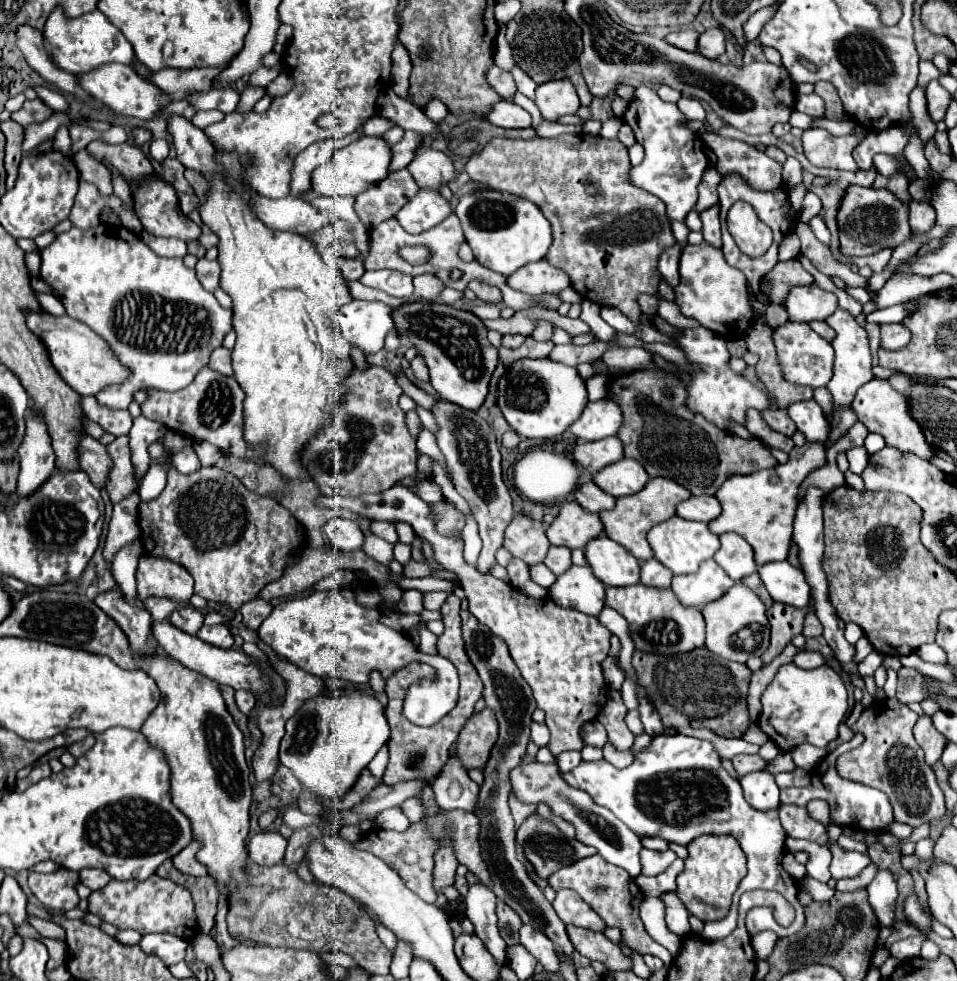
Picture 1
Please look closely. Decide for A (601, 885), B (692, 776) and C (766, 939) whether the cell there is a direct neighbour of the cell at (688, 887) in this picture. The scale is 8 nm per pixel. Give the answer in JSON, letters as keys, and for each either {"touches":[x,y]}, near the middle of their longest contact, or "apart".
{"A":"apart","B":{"touches":[739,881]},"C":"apart"}

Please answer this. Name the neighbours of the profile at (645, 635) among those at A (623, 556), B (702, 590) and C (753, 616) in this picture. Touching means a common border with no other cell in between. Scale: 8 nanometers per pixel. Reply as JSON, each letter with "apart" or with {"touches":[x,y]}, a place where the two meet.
{"A":{"touches":[622,586]},"B":{"touches":[681,602]},"C":{"touches":[704,625]}}

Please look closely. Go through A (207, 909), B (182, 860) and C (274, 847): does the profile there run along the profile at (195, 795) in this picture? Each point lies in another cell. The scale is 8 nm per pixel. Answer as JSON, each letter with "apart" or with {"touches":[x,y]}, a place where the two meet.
{"A":{"touches":[212,877]},"B":{"touches":[197,857]},"C":{"touches":[246,851]}}

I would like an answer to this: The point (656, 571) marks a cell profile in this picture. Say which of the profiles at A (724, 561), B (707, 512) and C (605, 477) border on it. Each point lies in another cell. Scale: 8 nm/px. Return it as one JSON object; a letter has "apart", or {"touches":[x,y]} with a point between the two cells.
{"A":"apart","B":"apart","C":"apart"}

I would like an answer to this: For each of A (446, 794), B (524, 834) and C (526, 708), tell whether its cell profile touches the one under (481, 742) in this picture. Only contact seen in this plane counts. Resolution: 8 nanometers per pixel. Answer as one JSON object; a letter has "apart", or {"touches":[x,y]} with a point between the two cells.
{"A":{"touches":[460,760]},"B":"apart","C":{"touches":[497,735]}}

